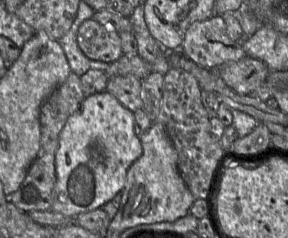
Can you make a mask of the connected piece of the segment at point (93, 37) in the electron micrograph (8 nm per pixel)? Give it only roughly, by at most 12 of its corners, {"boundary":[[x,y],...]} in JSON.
{"boundary":[[94,19],[77,42],[91,60],[112,63],[124,54],[119,33]]}

